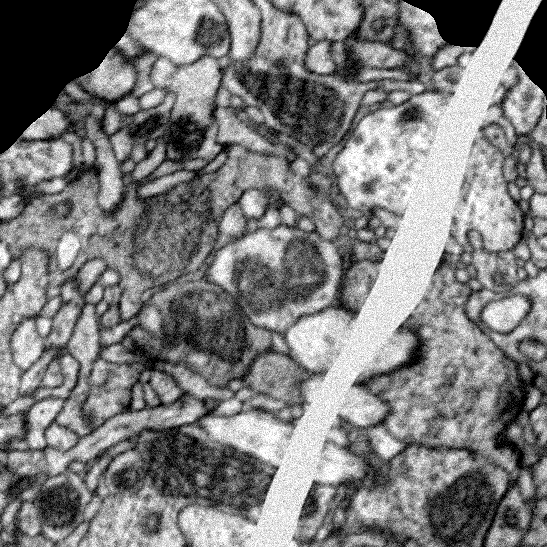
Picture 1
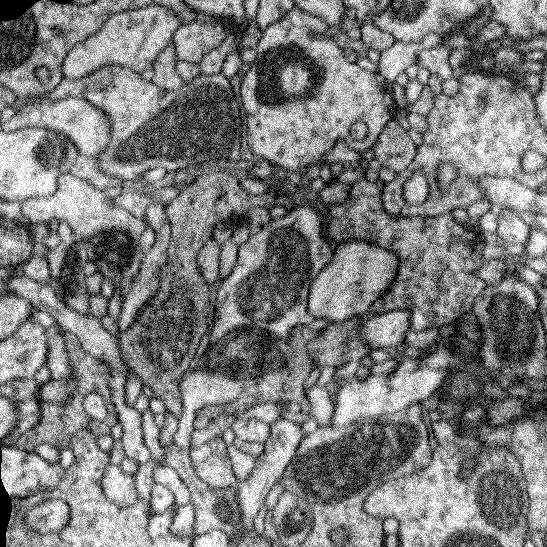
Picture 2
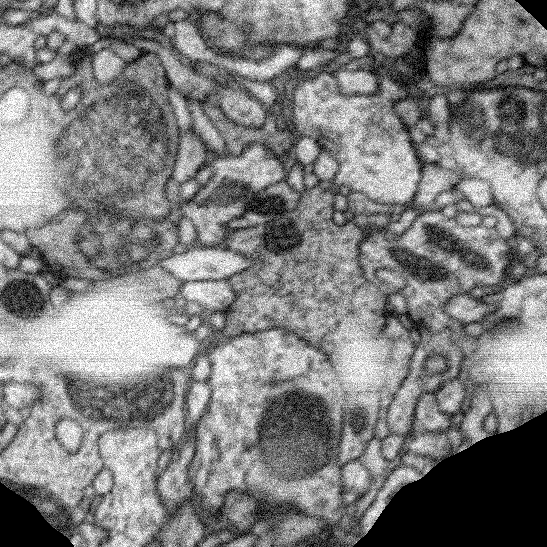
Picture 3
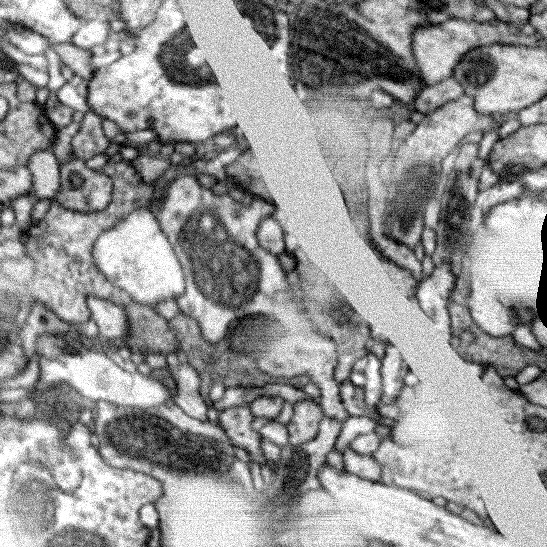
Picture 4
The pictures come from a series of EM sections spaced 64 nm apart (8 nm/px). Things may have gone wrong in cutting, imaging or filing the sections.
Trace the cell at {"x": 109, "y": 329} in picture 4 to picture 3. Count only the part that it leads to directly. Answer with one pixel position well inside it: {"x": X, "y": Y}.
{"x": 213, "y": 294}

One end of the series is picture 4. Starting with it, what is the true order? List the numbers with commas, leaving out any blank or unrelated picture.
4, 2, 1, 3

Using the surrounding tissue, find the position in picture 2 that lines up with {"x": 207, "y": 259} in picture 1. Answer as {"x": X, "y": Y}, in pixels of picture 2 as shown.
{"x": 213, "y": 308}

